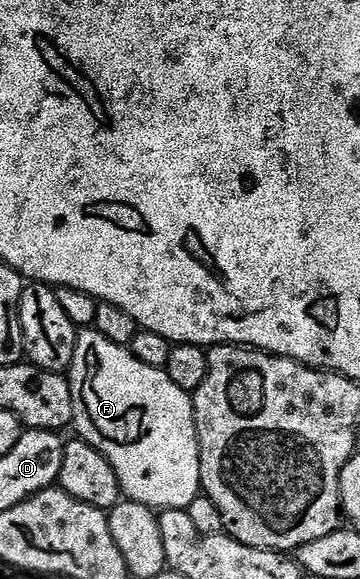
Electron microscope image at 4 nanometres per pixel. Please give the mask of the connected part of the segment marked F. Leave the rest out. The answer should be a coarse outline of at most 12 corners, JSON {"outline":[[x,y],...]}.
{"outline":[[96,329],[76,436],[154,511],[202,496],[193,398]]}

